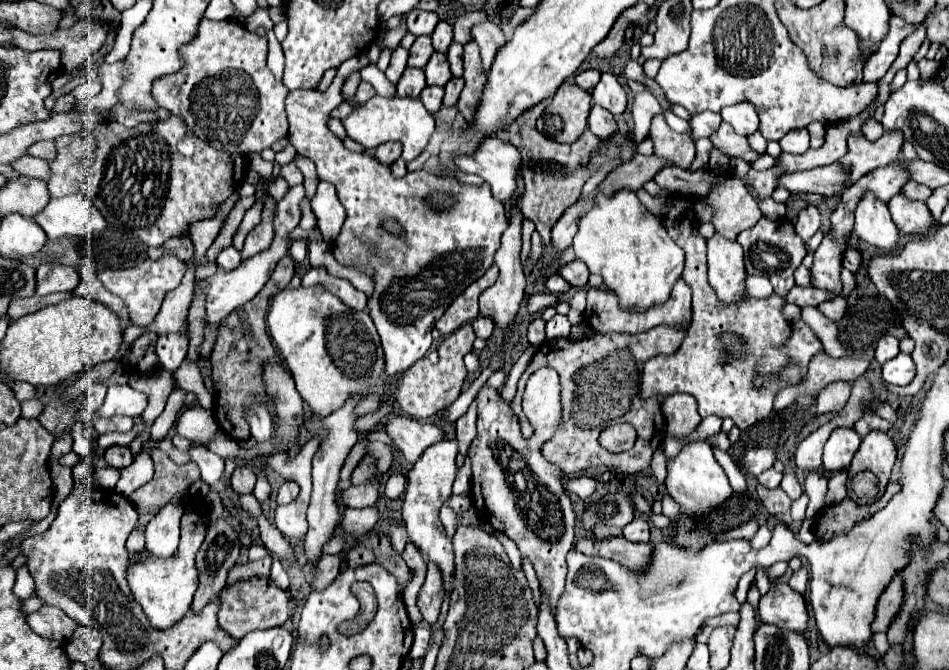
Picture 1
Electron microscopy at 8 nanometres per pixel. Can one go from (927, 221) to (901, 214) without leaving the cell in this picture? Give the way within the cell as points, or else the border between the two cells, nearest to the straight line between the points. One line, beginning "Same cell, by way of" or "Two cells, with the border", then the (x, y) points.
Same cell, by way of (914, 216)

